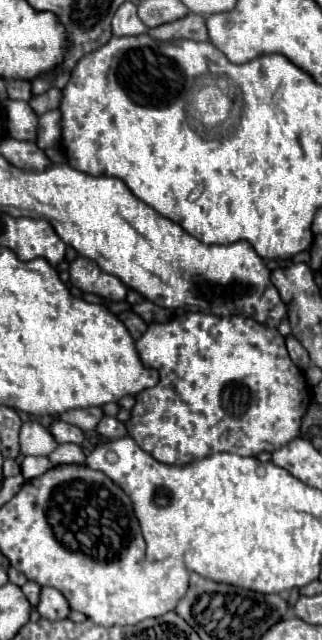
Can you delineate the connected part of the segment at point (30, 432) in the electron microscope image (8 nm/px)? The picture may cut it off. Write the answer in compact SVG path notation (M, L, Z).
M28 420L22 424L20 430L20 448L22 454L28 456L50 456L56 450L58 442L54 440L54 436L50 434L50 430L46 426L42 426L36 420Z

